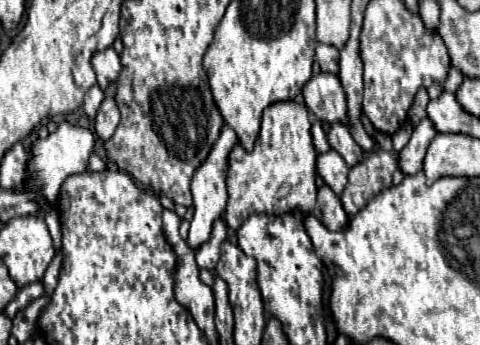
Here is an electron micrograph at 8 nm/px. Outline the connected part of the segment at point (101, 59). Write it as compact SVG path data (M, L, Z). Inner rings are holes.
M112 47L94 53L94 57L92 57L92 67L94 67L94 73L96 73L96 77L98 77L98 85L100 85L102 91L104 91L112 81L116 81L118 73L120 73L120 69L122 69L120 57L118 57L118 53L116 53Z

